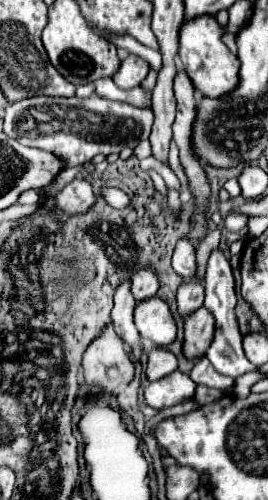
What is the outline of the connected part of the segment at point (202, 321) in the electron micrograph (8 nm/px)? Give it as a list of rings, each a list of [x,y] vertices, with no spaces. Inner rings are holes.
[[[204,306],[198,308],[190,318],[184,318],[184,354],[196,360],[206,354],[214,334],[214,316]]]

